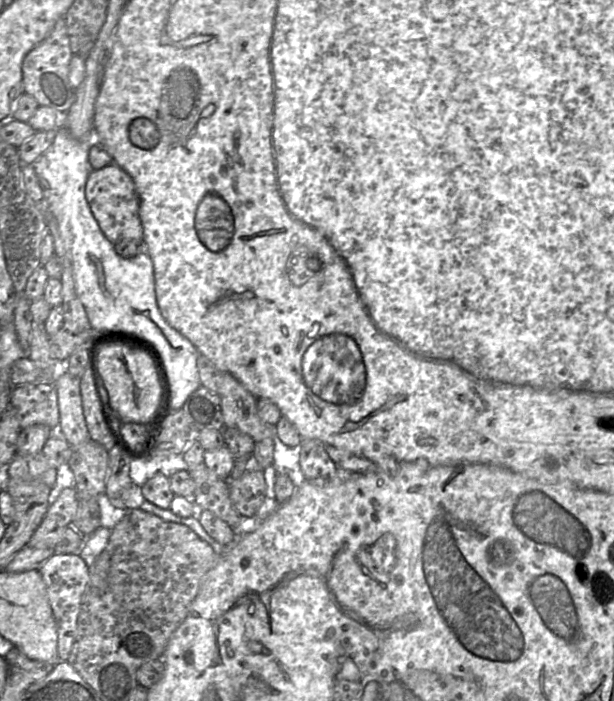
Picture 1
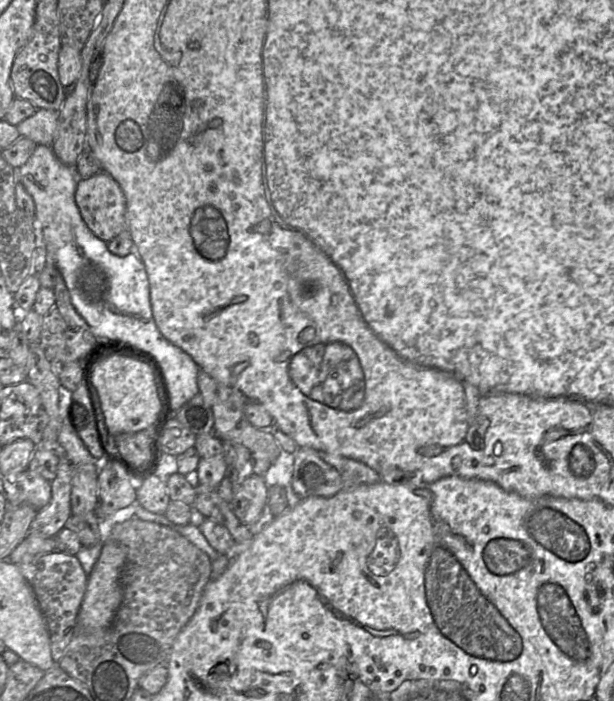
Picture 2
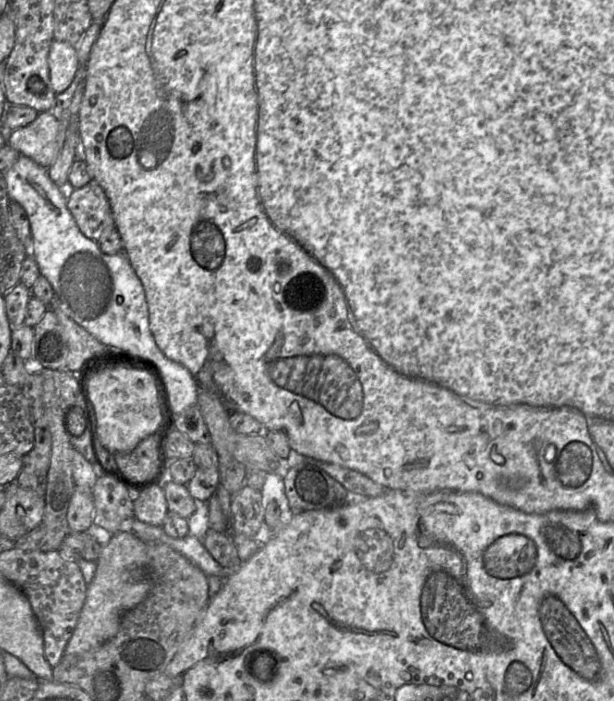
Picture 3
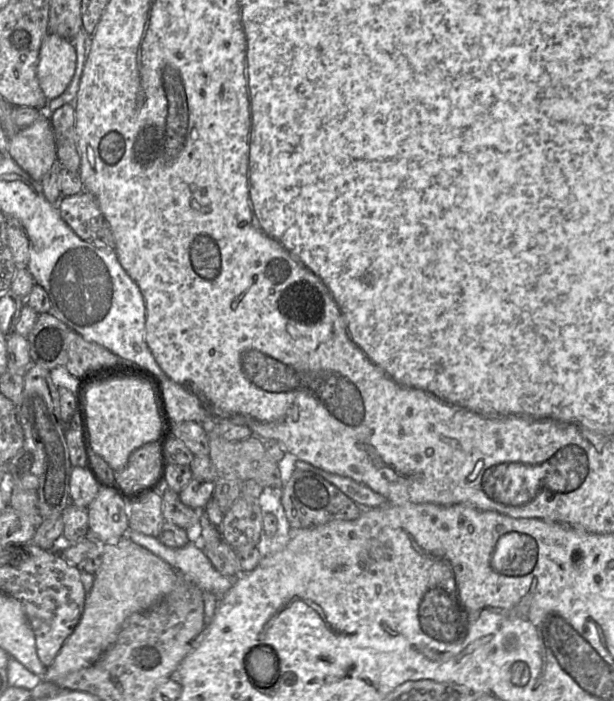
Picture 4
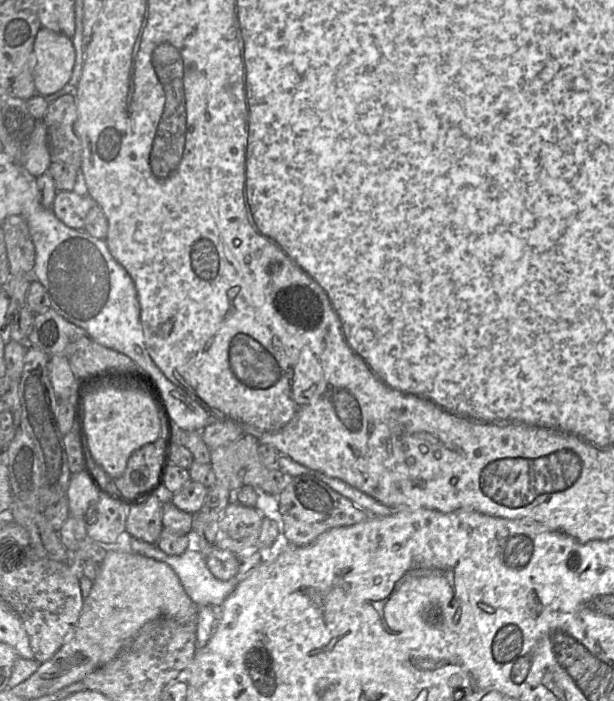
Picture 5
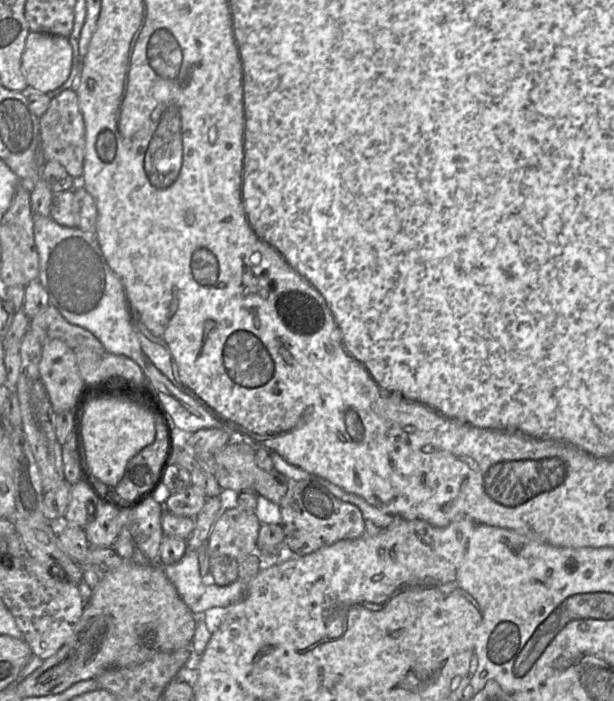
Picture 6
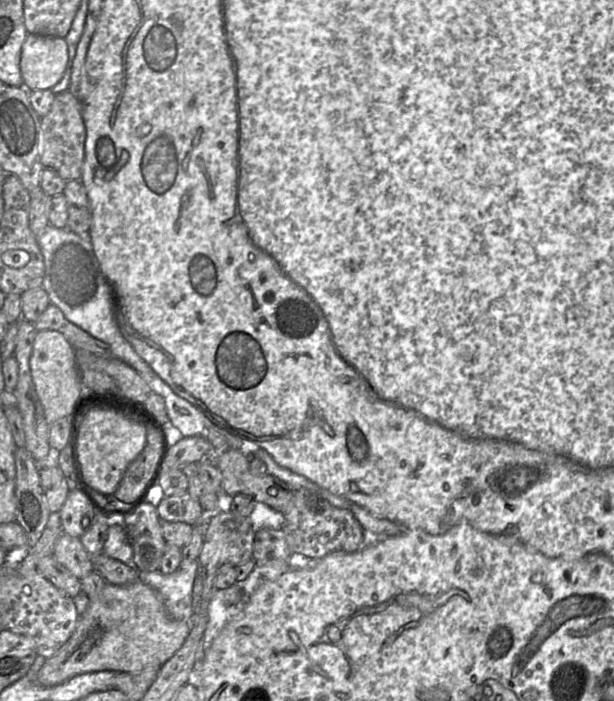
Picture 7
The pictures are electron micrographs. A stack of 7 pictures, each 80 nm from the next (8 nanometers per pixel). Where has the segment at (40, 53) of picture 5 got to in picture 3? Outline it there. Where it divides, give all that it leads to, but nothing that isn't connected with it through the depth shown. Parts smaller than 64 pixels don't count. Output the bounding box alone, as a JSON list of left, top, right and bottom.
[48,40,80,94]

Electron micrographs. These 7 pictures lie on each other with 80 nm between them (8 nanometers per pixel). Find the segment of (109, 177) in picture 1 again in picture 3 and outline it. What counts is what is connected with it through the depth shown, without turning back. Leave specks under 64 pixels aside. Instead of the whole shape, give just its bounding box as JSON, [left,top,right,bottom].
[67,180,117,242]

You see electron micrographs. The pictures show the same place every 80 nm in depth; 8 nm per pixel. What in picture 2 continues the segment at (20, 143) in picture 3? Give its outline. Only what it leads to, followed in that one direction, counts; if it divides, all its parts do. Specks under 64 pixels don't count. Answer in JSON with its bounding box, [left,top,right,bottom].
[16,109,58,146]

